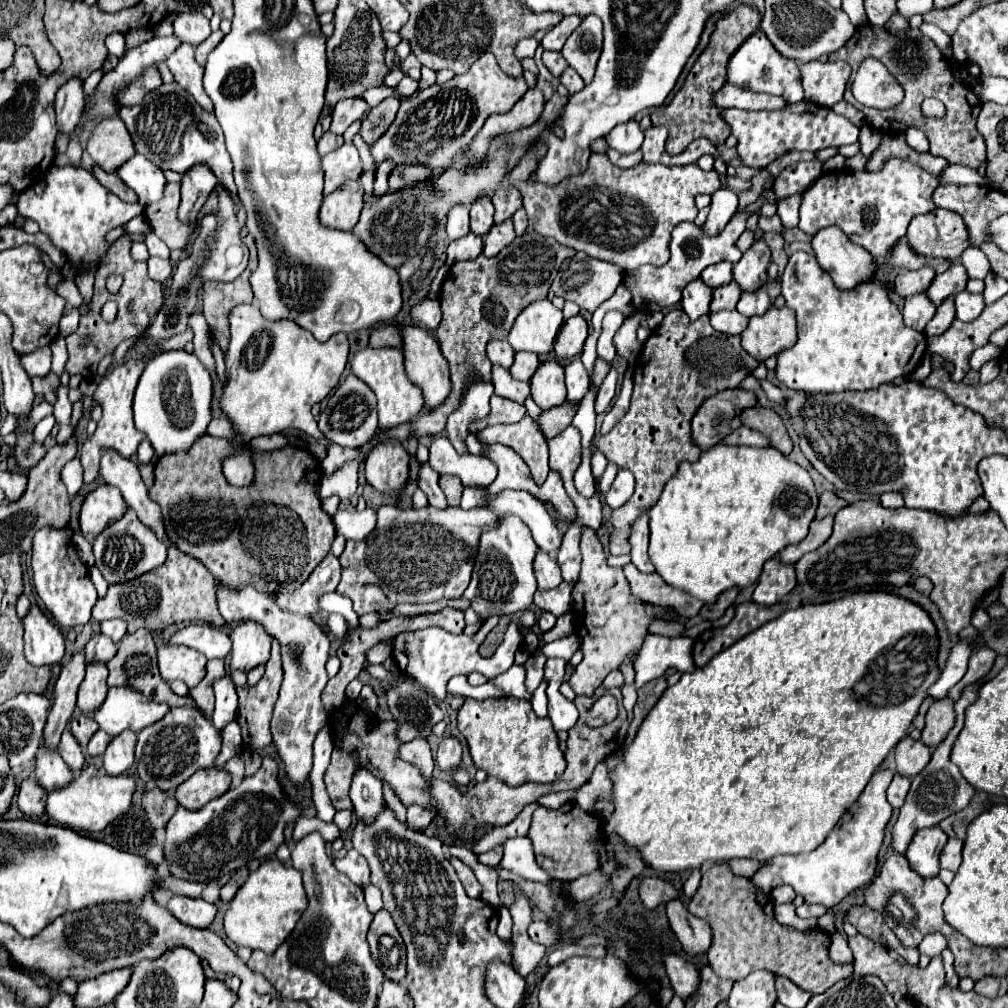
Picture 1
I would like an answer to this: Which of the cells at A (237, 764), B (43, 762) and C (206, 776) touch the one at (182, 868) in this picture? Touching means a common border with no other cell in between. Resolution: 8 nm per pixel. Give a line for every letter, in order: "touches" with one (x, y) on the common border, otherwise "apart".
A: touches (239, 783)
B: apart
C: touches (204, 805)

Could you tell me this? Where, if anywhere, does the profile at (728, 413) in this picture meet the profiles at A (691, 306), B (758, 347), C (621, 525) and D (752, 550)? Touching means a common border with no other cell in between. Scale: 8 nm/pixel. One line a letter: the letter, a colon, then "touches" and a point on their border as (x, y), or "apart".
A: apart
B: apart
C: touches (695, 414)
D: touches (713, 446)

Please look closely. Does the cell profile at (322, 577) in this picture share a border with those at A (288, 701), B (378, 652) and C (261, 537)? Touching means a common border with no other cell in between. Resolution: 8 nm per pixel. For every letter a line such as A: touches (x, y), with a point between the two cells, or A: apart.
A: touches (290, 611)
B: apart
C: touches (305, 580)

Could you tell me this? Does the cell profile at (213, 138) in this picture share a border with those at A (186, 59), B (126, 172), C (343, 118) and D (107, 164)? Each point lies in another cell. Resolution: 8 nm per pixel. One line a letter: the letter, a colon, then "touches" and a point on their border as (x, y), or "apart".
A: touches (193, 98)
B: touches (150, 161)
C: apart
D: touches (128, 132)

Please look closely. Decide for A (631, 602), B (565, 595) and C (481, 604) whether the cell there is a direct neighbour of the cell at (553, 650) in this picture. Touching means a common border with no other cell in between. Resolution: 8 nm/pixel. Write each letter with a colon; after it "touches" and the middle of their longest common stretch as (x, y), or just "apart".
A: touches (579, 640)
B: apart
C: apart

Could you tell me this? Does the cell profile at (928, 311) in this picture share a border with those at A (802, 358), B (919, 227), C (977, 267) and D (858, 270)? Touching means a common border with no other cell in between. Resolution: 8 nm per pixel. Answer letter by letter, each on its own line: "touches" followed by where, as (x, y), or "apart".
A: touches (908, 325)
B: apart
C: apart
D: apart

